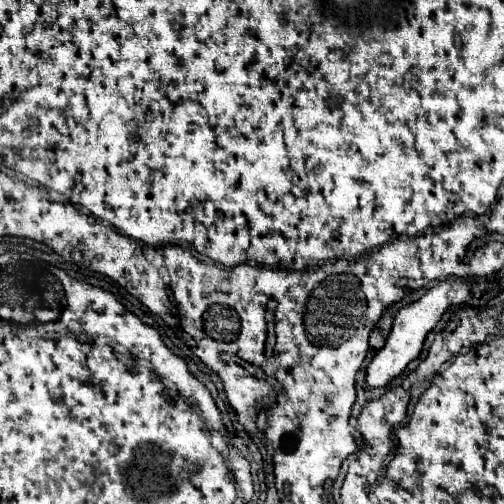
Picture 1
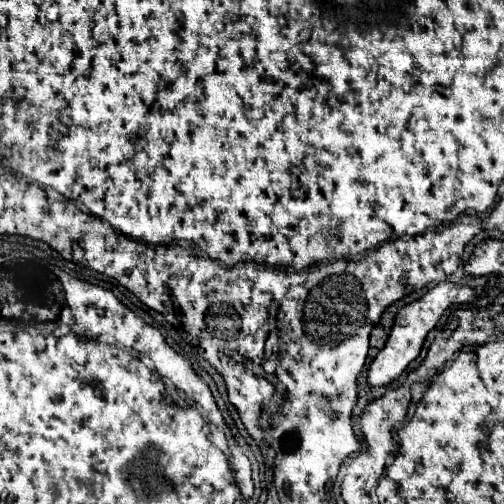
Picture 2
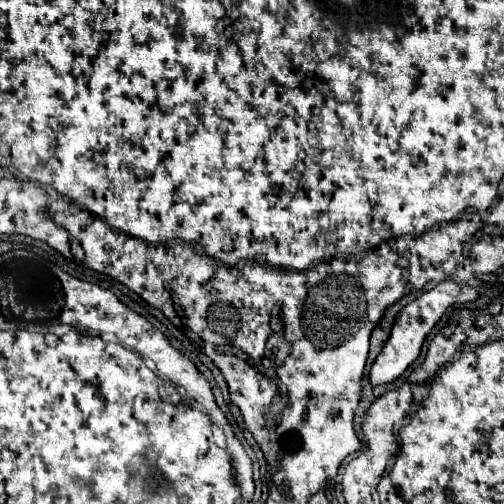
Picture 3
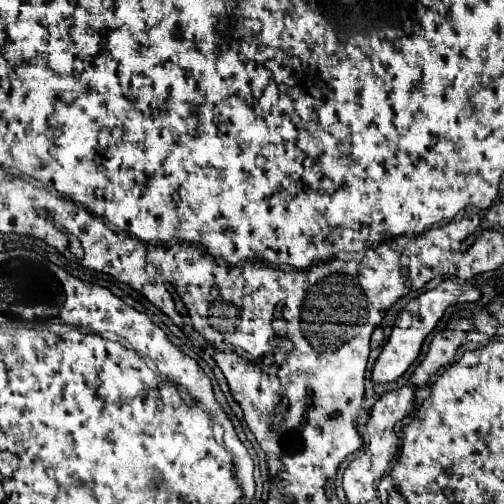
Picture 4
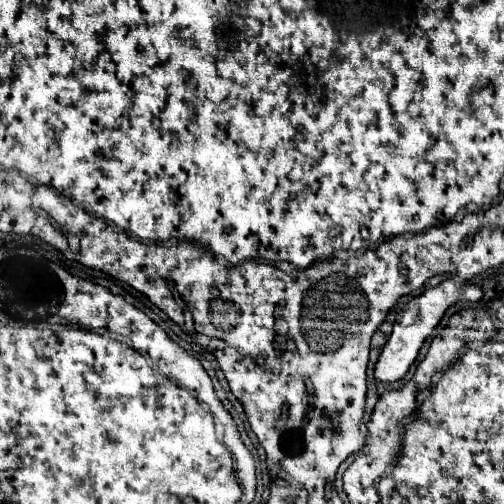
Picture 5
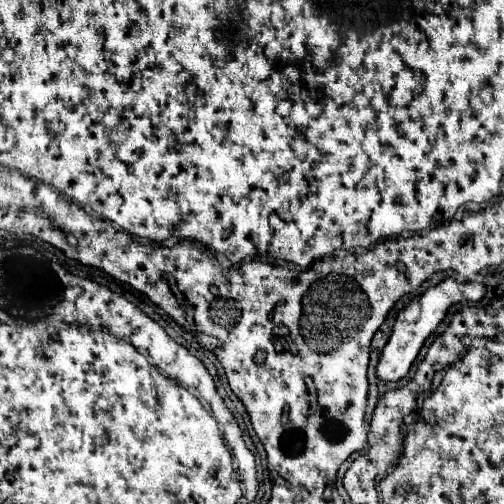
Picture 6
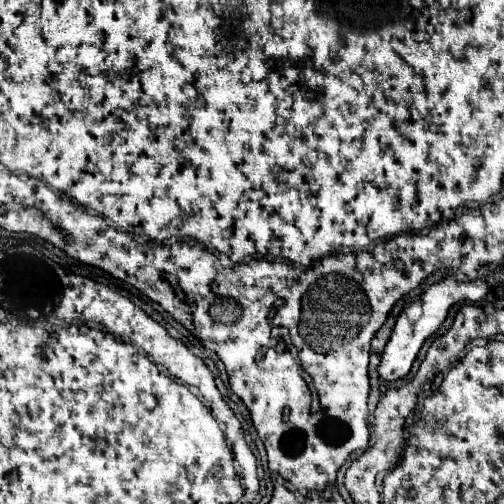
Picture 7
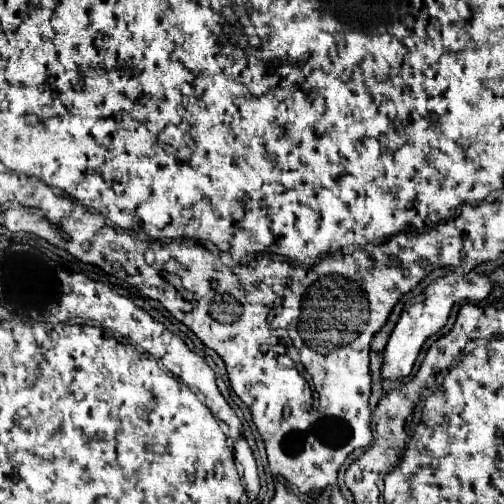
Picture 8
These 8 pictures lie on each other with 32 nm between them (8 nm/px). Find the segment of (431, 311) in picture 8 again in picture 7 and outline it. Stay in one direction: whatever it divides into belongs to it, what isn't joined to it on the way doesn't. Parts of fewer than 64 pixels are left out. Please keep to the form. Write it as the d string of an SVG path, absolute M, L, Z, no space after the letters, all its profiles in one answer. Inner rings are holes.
M446 276L444 280L432 284L420 298L416 298L414 302L410 302L398 316L396 320L396 326L392 330L392 336L382 352L382 362L378 366L378 374L382 380L400 380L404 378L410 368L412 368L412 362L416 360L424 340L428 336L432 336L440 326L442 322L446 320L446 314L450 310L452 304L457 304L463 301L479 302L484 299L488 292L488 284L484 280L474 280L469 282L460 282L456 280L456 276Z

